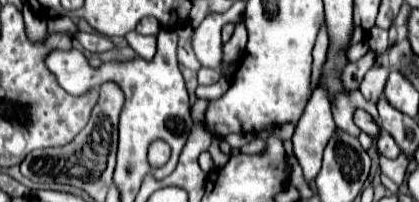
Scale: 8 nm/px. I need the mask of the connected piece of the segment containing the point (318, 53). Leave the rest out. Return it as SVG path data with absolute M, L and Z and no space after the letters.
M321 28L319 38L317 38L317 44L313 48L313 88L317 86L319 70L321 70L323 62L325 62L325 52L327 52L327 32L325 32L325 28Z

